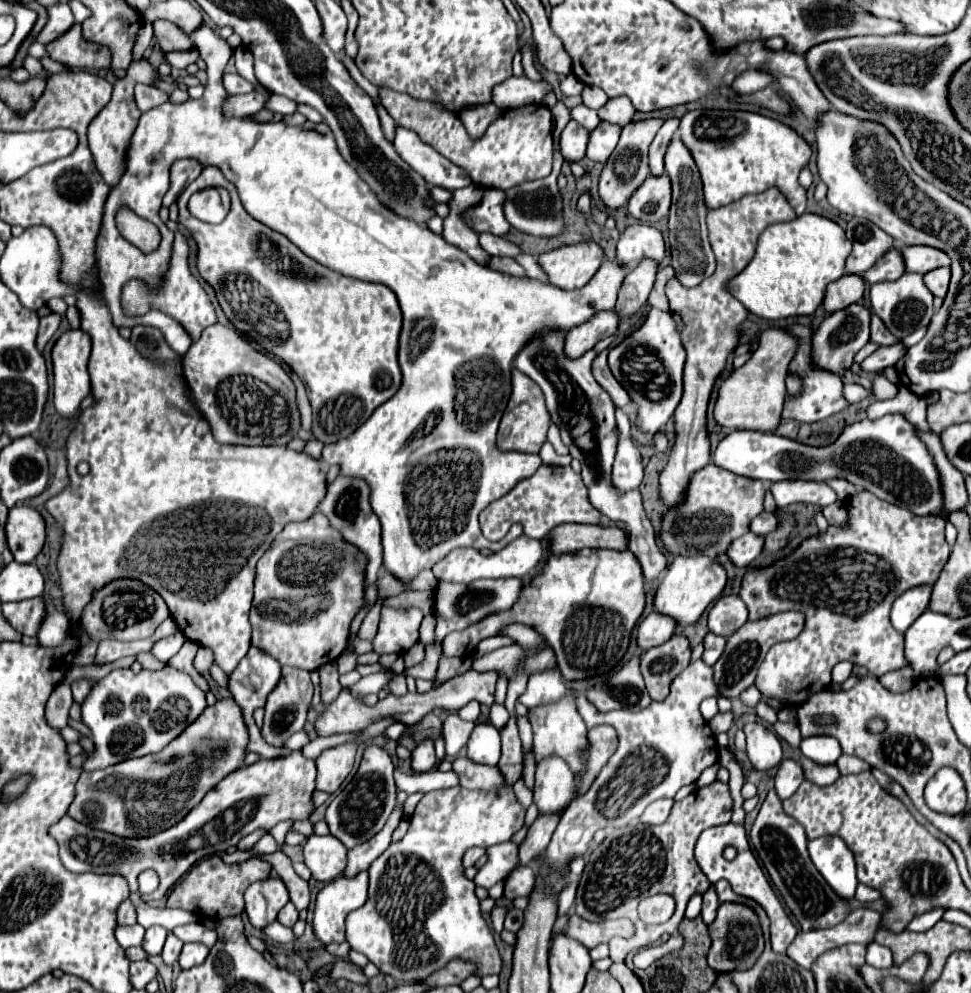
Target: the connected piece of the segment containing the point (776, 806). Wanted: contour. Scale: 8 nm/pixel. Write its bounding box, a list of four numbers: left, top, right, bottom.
[750,791,888,931]

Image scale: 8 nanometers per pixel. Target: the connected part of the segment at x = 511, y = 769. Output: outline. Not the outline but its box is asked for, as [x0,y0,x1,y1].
[500,715,522,785]

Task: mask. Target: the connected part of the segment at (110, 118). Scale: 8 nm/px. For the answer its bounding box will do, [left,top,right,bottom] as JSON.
[88,59,174,185]

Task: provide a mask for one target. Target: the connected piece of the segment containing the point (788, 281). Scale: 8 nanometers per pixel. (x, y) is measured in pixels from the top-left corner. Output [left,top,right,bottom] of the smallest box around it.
[728,213,850,319]

